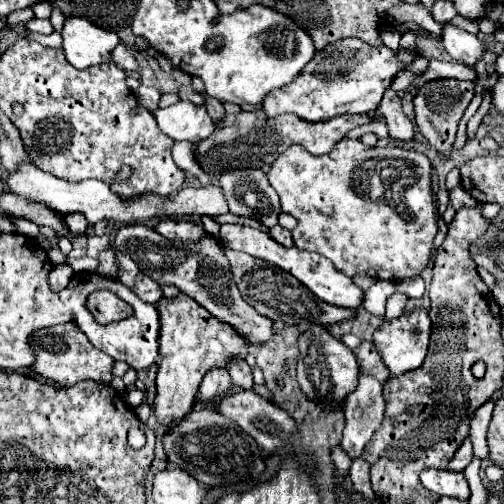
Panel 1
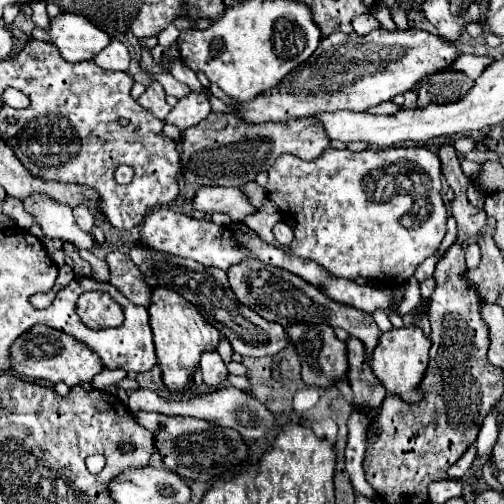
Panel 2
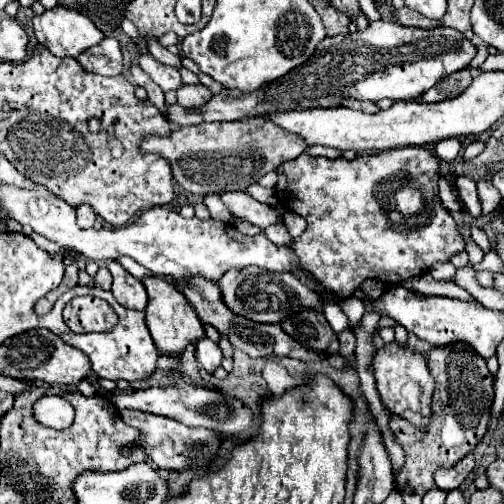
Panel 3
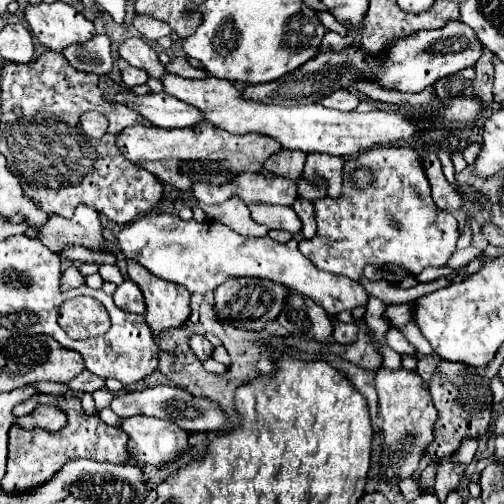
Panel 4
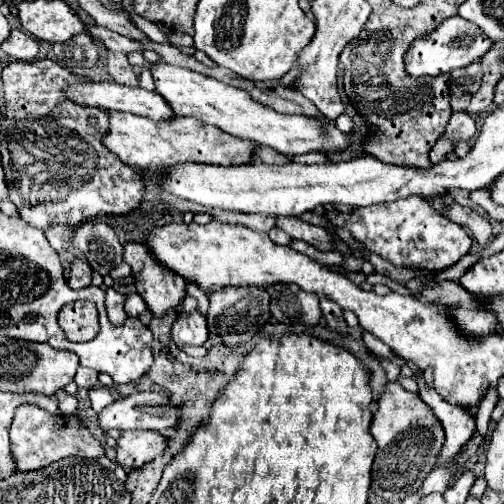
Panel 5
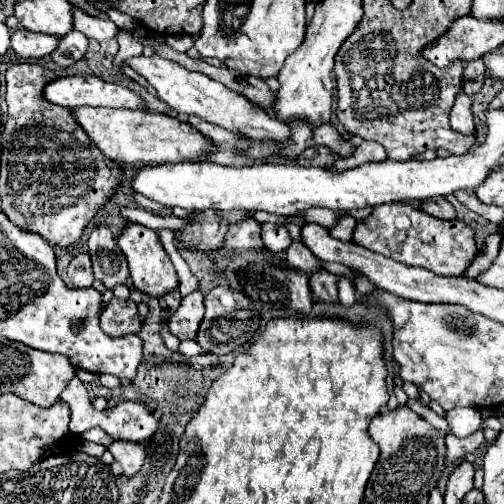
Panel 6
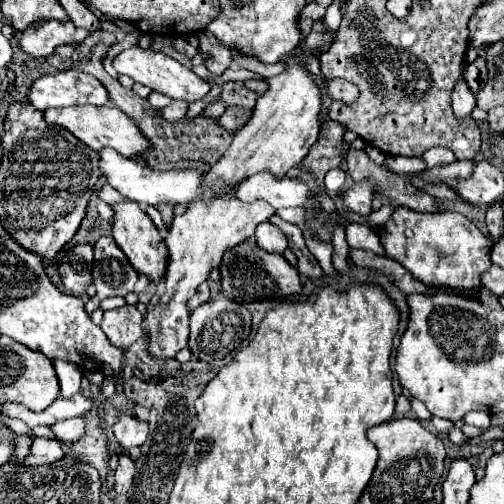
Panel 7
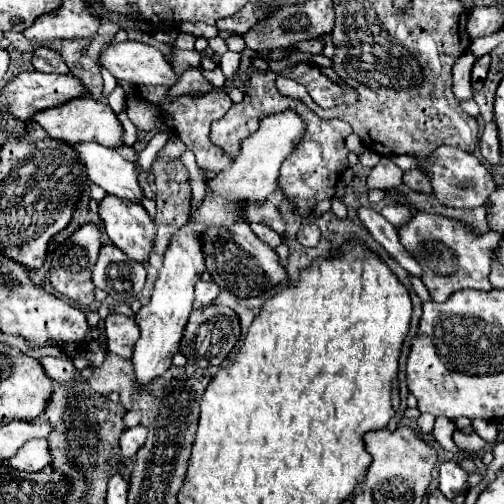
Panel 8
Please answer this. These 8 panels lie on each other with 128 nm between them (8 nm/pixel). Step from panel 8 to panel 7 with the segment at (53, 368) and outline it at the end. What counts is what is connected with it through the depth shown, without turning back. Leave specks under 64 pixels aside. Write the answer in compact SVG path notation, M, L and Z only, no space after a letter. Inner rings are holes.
M52 360L52 366L54 366L58 382L60 382L60 394L66 398L76 394L80 390L82 370L78 370L72 362L64 362L64 360Z

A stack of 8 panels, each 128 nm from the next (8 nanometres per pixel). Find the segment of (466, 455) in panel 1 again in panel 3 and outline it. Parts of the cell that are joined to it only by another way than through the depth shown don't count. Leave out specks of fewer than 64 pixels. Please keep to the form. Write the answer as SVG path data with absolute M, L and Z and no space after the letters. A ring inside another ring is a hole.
M468 454L464 456L464 460L456 462L452 468L440 468L440 472L436 472L434 476L436 486L444 492L456 490L466 480L466 476L472 472L472 468L474 468L474 456Z

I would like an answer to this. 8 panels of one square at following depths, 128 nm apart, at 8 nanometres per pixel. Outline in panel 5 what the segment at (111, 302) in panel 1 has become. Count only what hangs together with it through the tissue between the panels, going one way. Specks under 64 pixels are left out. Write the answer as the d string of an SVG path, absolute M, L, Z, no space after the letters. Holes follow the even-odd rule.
M92 302L66 304L60 310L58 324L66 332L66 338L72 342L88 342L100 330L98 312L96 312L96 306Z

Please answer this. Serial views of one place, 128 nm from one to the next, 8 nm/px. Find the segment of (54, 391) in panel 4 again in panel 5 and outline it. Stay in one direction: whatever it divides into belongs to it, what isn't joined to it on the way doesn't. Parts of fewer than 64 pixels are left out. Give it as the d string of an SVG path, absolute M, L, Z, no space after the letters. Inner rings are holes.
M60 390L58 394L56 394L56 398L60 400L60 412L64 414L64 416L72 416L74 412L76 412L76 400L72 398L72 396L68 396L64 390Z

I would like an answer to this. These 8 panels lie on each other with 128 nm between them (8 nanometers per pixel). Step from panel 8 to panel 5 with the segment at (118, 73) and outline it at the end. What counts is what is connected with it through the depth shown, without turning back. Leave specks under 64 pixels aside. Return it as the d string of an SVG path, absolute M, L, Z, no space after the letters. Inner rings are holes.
M162 60L152 62L148 66L152 72L154 84L156 84L156 92L168 102L168 106L172 108L172 112L176 116L198 118L206 124L212 124L212 126L236 136L236 138L246 138L246 140L270 146L286 156L308 154L314 150L318 150L318 152L322 150L322 152L330 154L330 152L344 150L350 144L350 136L342 134L334 126L334 122L328 122L328 126L322 126L320 120L316 120L316 118L286 116L286 114L272 112L272 108L254 102L248 96L248 92L244 92L240 88L218 82L214 78L208 78L208 76L188 70L188 68L166 64Z

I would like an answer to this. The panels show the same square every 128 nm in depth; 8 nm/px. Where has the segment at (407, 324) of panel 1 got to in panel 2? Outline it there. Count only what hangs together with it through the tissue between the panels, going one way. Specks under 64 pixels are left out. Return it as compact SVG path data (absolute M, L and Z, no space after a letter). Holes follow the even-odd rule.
M418 326L392 328L390 332L380 336L378 346L374 348L372 372L382 382L388 394L400 396L400 400L408 404L416 404L416 400L424 396L424 392L420 390L420 384L428 368L428 350L430 350L430 340L424 336L424 332Z

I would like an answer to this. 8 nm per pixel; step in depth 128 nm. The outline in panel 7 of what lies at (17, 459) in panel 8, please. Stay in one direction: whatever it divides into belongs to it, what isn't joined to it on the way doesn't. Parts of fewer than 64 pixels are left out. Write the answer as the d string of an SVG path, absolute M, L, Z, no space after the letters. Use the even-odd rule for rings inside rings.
M34 438L30 452L24 458L24 464L26 466L46 466L46 464L52 464L60 458L64 458L64 450L62 450L62 444L58 440Z

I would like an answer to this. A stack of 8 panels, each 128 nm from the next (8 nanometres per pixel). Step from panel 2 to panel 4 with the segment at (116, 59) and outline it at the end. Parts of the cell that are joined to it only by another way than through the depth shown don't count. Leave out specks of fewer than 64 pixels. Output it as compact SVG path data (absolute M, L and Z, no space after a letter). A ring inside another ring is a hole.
M94 36L84 44L70 44L62 54L74 68L90 74L108 74L112 70L108 36Z

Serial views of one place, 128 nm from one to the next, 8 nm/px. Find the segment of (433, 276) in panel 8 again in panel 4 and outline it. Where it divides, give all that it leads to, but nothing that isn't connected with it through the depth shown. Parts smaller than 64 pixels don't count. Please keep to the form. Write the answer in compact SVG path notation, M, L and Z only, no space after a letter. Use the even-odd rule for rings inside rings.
M372 148L348 160L344 174L350 174L358 166L372 170L376 178L374 188L360 192L344 184L342 198L316 200L318 230L312 240L300 242L300 252L316 268L352 280L360 280L366 264L384 266L396 260L412 274L420 274L428 266L444 266L456 250L460 230L456 218L432 202L418 152L414 148Z

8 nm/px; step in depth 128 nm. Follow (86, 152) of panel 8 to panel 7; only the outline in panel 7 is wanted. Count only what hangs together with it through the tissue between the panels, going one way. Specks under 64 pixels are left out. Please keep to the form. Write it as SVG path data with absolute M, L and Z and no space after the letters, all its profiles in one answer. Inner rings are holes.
M104 148L98 152L100 162L100 176L108 180L108 184L118 190L126 200L134 200L140 206L144 204L184 204L184 202L192 202L198 198L198 184L202 182L202 174L196 170L168 170L168 172L156 172L148 166L140 166L138 162L134 162L132 158L120 156L118 152L114 152L112 148Z

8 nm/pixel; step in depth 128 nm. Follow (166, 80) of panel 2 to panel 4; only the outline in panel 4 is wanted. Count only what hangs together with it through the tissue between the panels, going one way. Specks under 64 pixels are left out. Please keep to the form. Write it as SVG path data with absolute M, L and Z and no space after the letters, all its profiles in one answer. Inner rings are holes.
M128 38L128 40L124 40L120 44L118 52L130 66L144 68L154 78L160 78L160 74L166 74L164 66L158 62L156 50L144 38Z

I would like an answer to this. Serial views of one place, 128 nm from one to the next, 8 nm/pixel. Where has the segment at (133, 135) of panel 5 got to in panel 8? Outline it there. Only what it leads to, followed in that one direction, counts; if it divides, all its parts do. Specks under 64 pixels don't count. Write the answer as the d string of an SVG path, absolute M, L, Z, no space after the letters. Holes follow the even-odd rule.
M80 96L72 98L66 104L40 110L38 114L32 116L36 124L40 124L48 136L58 138L58 140L70 140L70 142L98 142L108 148L120 148L122 146L122 126L112 112L108 104L102 104L90 96Z

